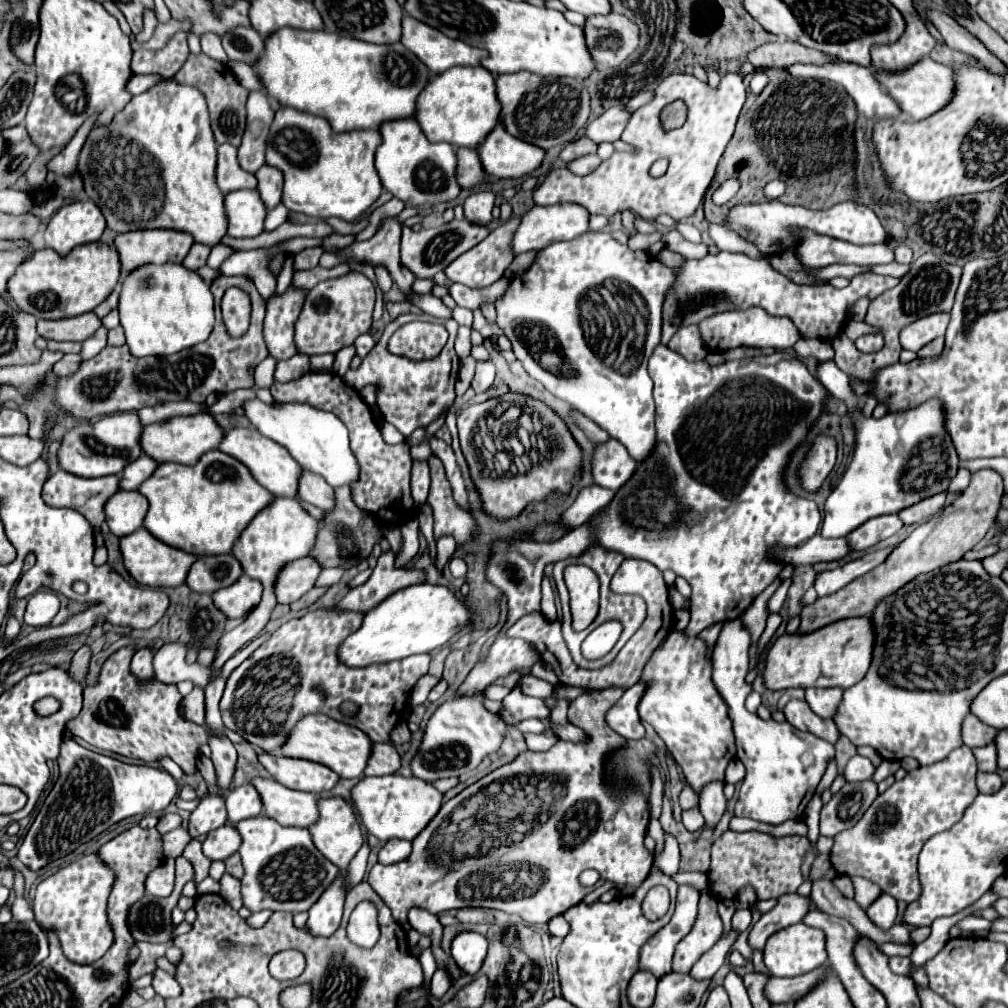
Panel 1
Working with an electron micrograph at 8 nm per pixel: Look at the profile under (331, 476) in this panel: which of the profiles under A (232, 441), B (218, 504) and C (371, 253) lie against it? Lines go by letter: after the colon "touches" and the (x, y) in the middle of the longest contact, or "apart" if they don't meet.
A: touches (277, 443)
B: apart
C: apart

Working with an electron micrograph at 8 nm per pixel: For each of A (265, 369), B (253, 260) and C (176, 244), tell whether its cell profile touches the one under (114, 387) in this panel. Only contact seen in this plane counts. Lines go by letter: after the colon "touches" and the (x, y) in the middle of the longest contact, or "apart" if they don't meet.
A: touches (253, 370)
B: touches (250, 280)
C: apart

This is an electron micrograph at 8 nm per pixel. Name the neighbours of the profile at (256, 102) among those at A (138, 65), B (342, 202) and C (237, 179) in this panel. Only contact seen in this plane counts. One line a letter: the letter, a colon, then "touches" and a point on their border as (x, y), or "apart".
A: apart
B: touches (267, 136)
C: touches (240, 165)

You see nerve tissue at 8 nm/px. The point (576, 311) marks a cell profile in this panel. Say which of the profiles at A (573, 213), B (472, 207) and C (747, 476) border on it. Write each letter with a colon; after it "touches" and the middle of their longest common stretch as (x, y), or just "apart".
A: touches (563, 240)
B: apart
C: touches (654, 404)

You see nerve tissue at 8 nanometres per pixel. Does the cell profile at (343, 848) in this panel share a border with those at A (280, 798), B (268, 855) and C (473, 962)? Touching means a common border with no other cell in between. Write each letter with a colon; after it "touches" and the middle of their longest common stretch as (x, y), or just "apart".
A: touches (318, 813)
B: touches (321, 852)
C: apart

